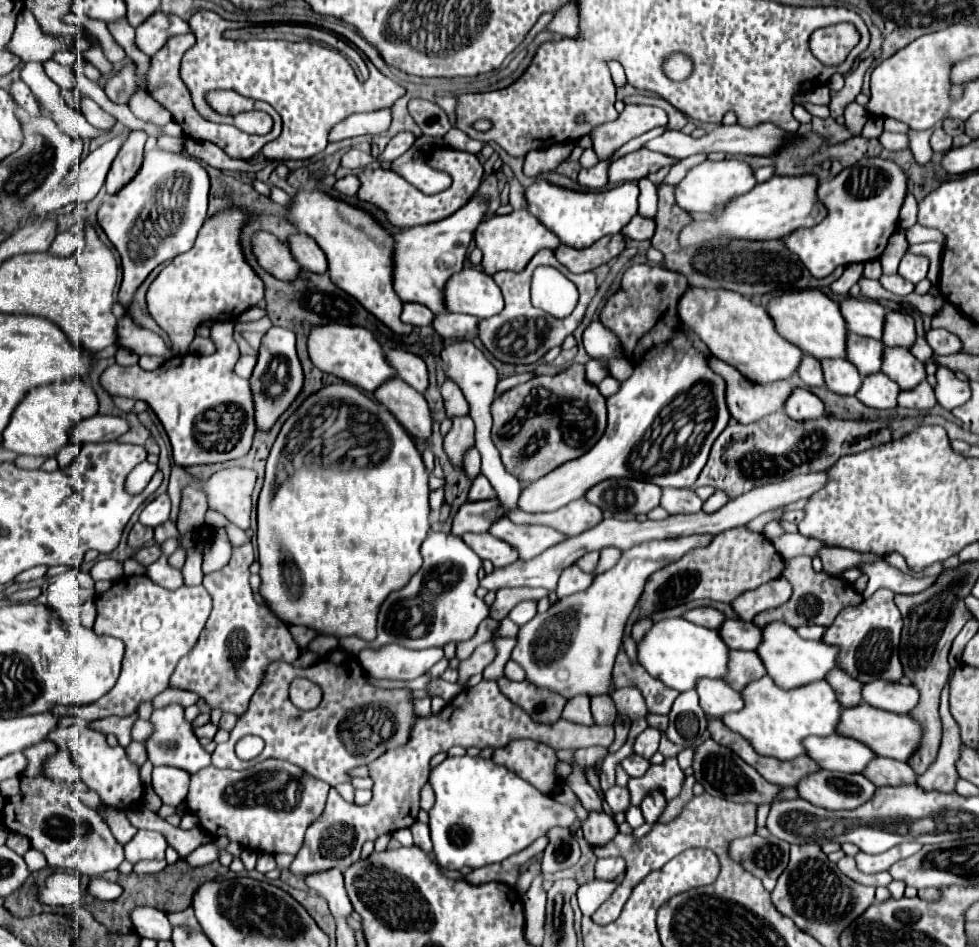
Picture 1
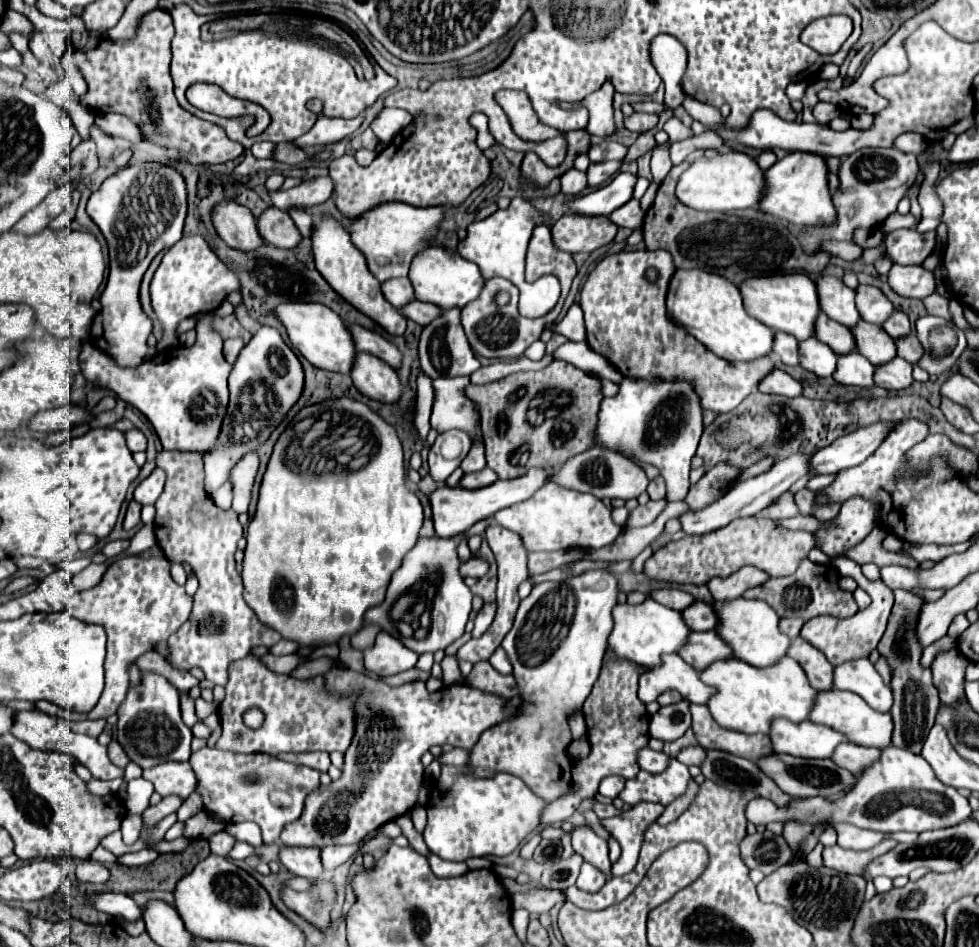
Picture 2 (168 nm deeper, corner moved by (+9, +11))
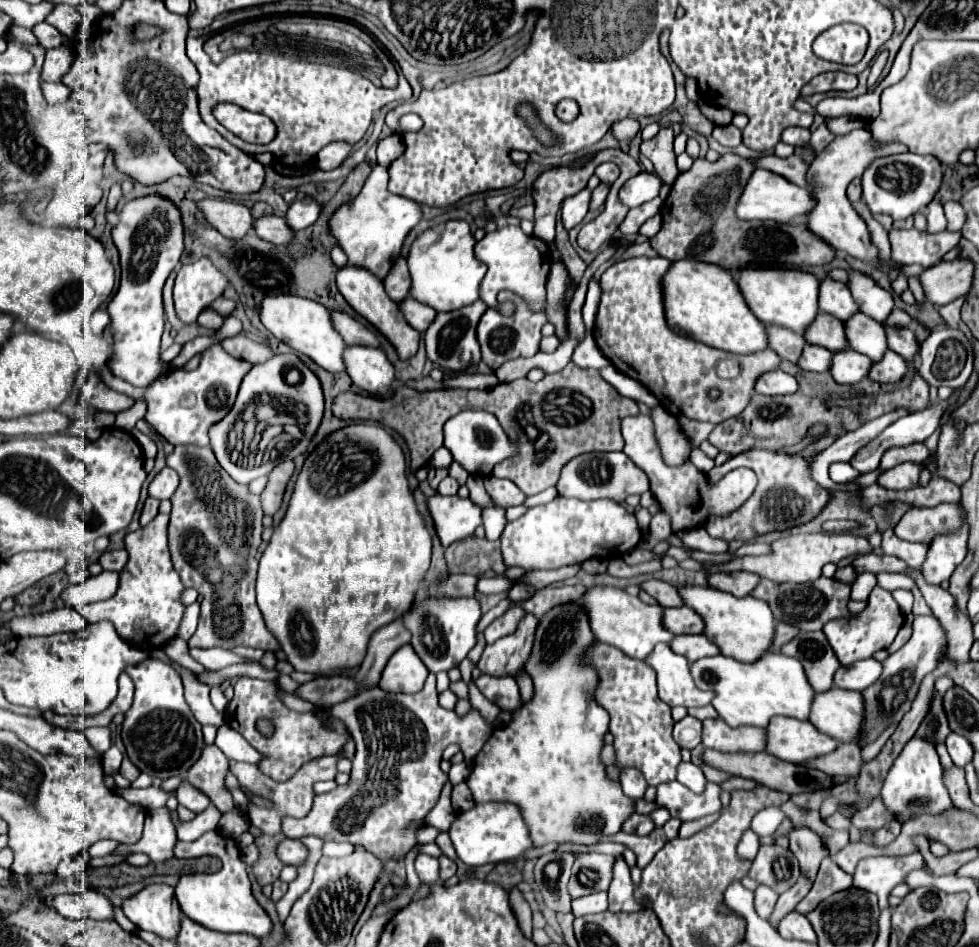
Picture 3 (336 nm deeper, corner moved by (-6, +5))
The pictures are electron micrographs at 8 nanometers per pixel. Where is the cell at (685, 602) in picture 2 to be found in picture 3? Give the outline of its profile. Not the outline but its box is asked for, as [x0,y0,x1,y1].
[641,580,685,608]

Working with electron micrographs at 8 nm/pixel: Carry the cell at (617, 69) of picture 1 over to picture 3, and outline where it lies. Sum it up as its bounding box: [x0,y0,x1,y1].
[611,118,640,153]

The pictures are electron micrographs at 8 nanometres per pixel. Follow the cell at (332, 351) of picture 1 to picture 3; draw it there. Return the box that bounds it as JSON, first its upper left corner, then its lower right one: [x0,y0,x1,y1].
[261,296,347,372]

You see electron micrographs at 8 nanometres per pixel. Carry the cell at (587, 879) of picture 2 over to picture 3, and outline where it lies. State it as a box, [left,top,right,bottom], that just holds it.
[573,892,607,916]

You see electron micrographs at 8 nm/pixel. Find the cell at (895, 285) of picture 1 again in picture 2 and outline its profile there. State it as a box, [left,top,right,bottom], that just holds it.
[888,264,936,300]

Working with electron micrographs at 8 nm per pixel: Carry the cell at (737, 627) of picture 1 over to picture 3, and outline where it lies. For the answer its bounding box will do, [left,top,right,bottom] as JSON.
[663,606,705,636]

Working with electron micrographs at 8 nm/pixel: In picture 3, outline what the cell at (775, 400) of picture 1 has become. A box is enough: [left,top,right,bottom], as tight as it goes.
[595,258,781,424]

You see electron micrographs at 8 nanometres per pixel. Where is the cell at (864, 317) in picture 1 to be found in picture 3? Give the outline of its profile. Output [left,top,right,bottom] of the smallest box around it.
[819,278,859,322]

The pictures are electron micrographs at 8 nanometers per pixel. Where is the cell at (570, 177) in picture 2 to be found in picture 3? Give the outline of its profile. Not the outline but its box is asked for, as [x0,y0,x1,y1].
[561,188,591,230]

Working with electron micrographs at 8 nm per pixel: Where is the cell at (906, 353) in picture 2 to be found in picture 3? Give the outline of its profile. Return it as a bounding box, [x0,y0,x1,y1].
[887,328,919,362]

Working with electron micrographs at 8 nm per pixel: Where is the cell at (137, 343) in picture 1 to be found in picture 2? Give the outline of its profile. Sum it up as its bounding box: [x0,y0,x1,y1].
[86,162,186,366]

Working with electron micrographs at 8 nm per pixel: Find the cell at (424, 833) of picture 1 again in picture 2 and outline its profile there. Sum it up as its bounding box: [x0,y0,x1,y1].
[428,854,468,878]

